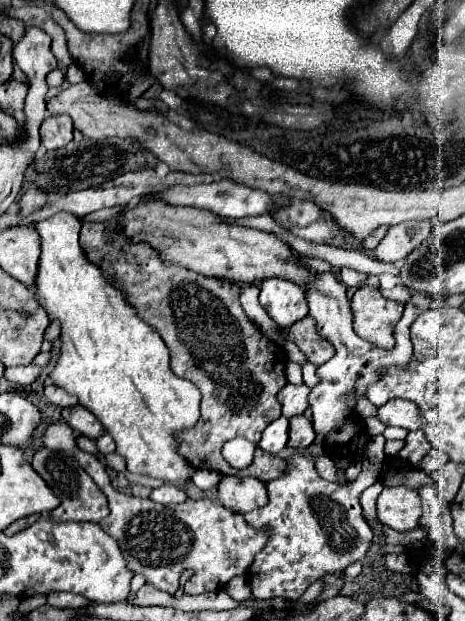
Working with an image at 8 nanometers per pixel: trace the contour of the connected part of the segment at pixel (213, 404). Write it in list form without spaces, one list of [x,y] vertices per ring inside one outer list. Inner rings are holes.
[[[81,221],[81,247],[87,253],[87,257],[93,263],[99,263],[107,275],[115,279],[115,283],[125,289],[129,303],[137,309],[139,317],[147,321],[151,327],[155,327],[161,333],[161,339],[169,347],[171,353],[171,369],[177,377],[187,379],[197,385],[201,391],[201,419],[197,421],[197,427],[193,431],[185,431],[181,435],[181,447],[179,451],[187,457],[187,461],[195,465],[205,465],[197,469],[213,469],[223,475],[241,475],[241,477],[257,477],[261,481],[273,481],[281,477],[287,471],[287,459],[281,459],[273,453],[261,451],[261,447],[255,449],[255,459],[249,467],[235,469],[231,467],[225,457],[221,455],[223,445],[229,439],[245,437],[253,441],[255,445],[261,441],[263,429],[281,415],[281,403],[277,401],[277,391],[287,383],[285,379],[285,351],[271,339],[267,339],[259,327],[249,321],[245,315],[241,303],[239,303],[239,291],[241,287],[237,283],[225,281],[225,279],[213,279],[199,275],[195,271],[189,271],[181,265],[167,263],[157,249],[153,249],[149,243],[135,243],[131,239],[125,239],[121,233],[121,227],[117,221],[103,221],[103,223],[89,223]]]

